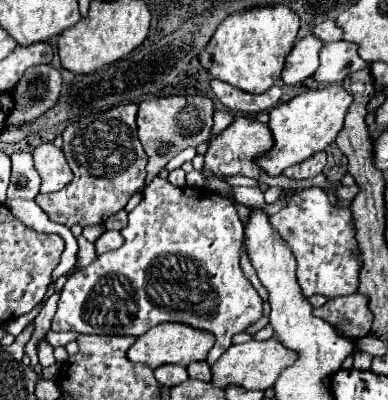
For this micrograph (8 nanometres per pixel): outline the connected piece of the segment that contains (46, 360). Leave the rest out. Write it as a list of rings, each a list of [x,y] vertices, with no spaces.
[[[42,338],[40,342],[38,342],[38,358],[40,358],[40,366],[42,368],[48,368],[48,366],[54,366],[56,364],[56,358],[54,358],[54,348]]]

